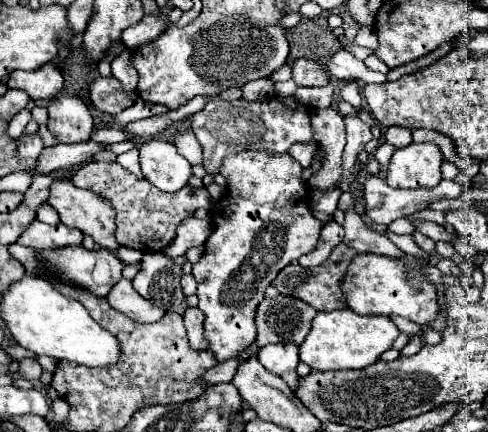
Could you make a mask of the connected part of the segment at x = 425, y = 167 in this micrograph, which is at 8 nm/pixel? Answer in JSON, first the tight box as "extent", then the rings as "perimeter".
{"extent":[386,142,442,188],"perimeter":[[[432,142],[398,148],[388,164],[386,184],[392,188],[434,188],[440,184],[442,152]]]}

